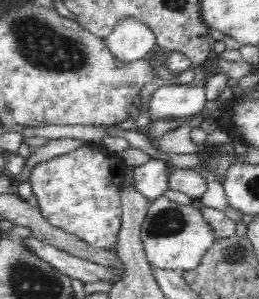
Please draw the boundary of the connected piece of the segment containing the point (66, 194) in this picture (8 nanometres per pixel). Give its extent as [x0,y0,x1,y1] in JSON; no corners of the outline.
[30,143,127,251]

